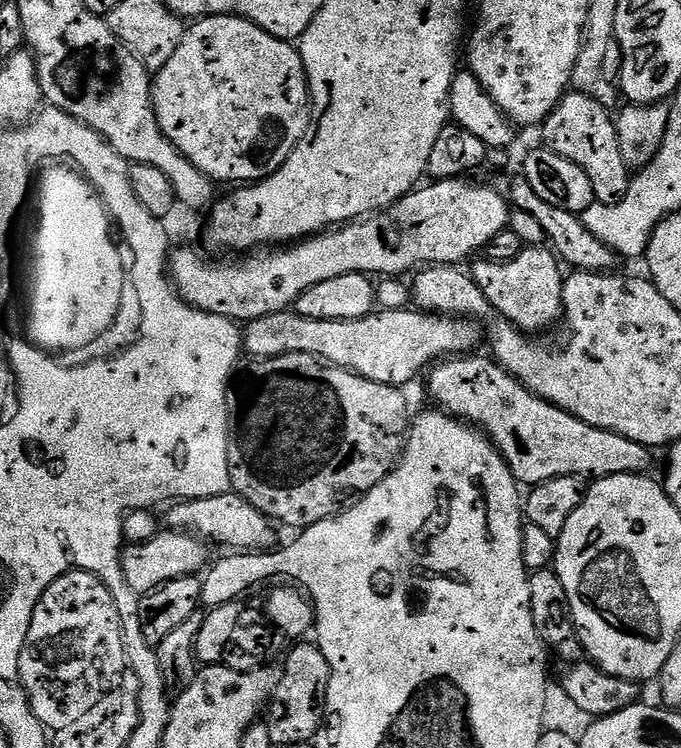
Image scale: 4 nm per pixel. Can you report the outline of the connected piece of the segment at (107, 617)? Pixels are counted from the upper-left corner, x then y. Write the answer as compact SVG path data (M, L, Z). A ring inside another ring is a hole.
M73 570L67 572L62 578L58 578L46 590L46 594L42 594L42 598L34 610L34 618L30 622L30 630L26 634L26 642L22 646L22 654L20 655L20 681L28 695L33 714L44 724L45 729L57 732L77 721L82 714L86 713L86 710L91 710L99 704L99 700L120 680L121 673L125 671L125 668L124 639L120 631L120 615L118 614L118 606L114 602L114 594L110 594L108 587L89 572Z

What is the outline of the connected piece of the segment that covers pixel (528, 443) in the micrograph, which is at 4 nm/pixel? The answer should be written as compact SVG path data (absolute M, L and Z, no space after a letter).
M468 354L463 358L445 358L427 373L428 392L437 409L465 421L477 428L496 445L505 462L510 466L517 482L524 486L535 486L550 478L582 476L599 478L614 474L634 474L639 476L649 471L653 453L645 444L634 442L622 434L602 430L582 422L574 414L536 396L525 384L513 378L506 369L487 355Z

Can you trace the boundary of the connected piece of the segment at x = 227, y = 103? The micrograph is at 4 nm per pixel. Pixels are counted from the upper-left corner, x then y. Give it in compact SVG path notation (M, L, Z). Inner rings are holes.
M205 16L187 29L170 62L154 73L152 105L166 138L213 182L255 182L273 176L290 158L310 123L308 75L299 51L241 16Z

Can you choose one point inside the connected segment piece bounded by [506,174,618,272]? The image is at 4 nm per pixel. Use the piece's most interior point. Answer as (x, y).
(565, 232)

